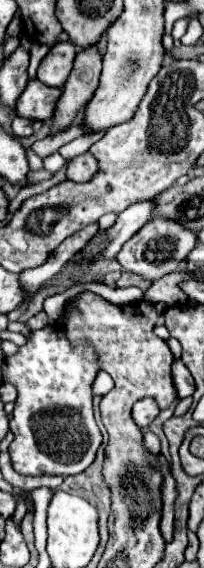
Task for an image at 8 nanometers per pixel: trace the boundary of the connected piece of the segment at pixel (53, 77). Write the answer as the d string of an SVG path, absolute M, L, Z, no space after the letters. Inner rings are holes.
M56 43L38 67L38 79L48 87L62 87L72 71L72 61L76 55L74 43Z

